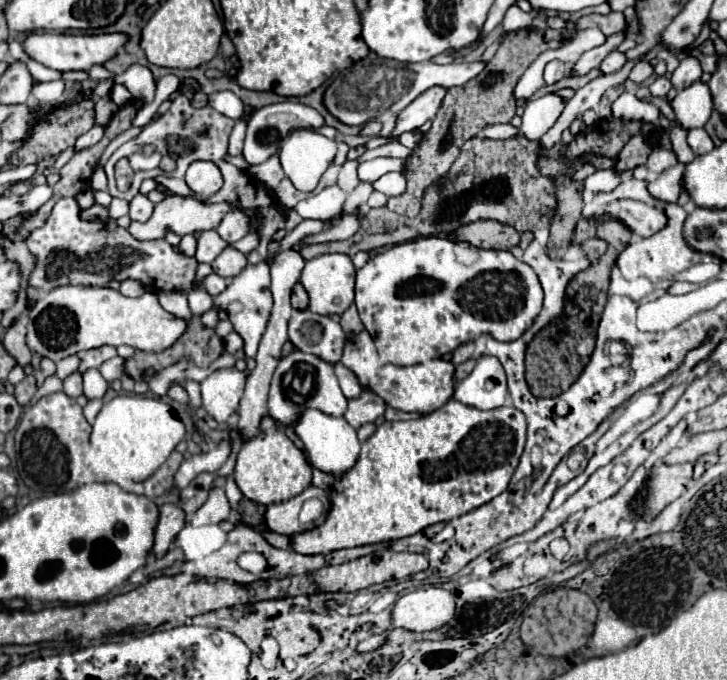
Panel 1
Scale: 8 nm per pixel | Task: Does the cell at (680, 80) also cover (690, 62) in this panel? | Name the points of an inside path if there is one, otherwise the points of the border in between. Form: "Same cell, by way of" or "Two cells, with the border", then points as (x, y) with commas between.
Same cell, by way of (680, 78)

